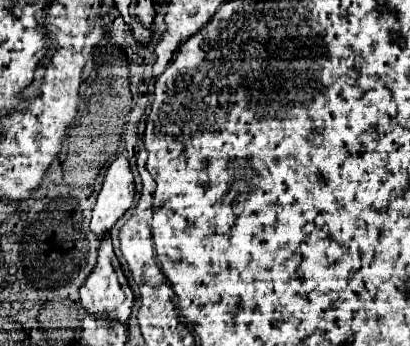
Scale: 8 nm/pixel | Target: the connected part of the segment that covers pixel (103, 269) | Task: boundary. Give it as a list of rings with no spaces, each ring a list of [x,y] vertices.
[[[105,235],[105,239],[101,239],[101,247],[99,247],[99,259],[95,269],[89,273],[89,277],[85,279],[85,283],[79,289],[79,297],[83,307],[93,313],[93,315],[107,315],[107,317],[115,317],[121,323],[127,323],[129,315],[131,315],[131,307],[133,307],[133,291],[127,283],[127,277],[123,275],[123,269],[113,253],[111,247],[111,237]]]

